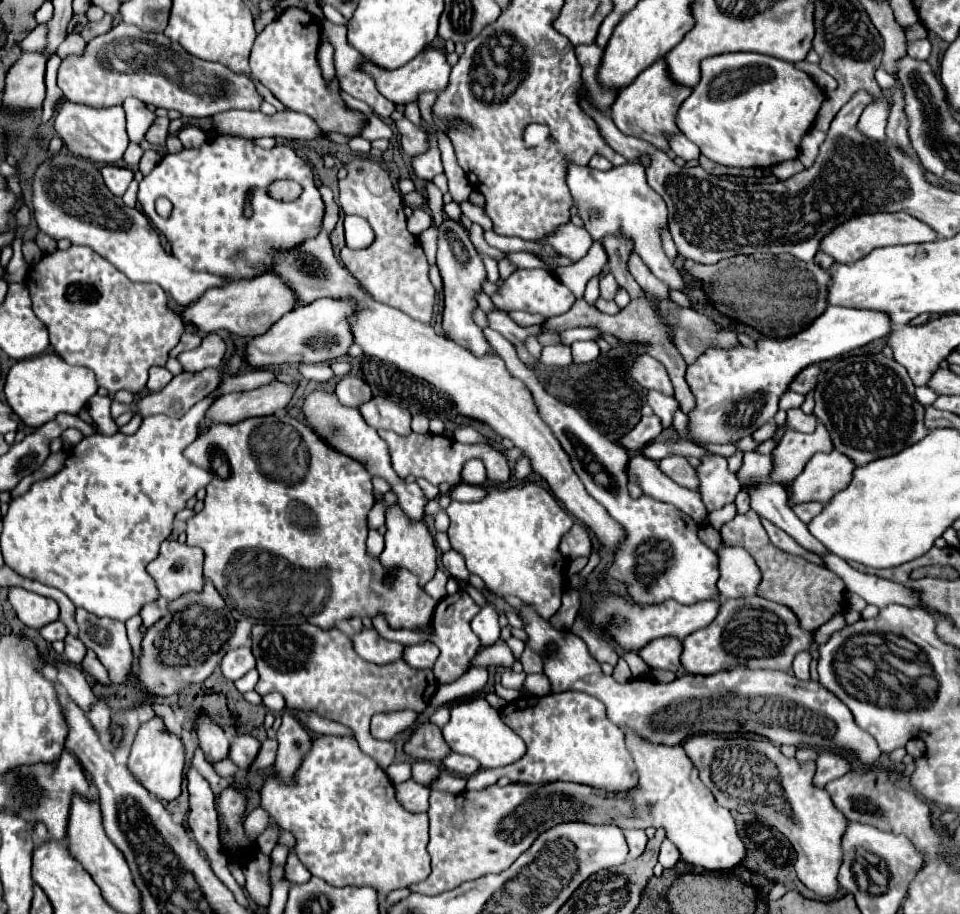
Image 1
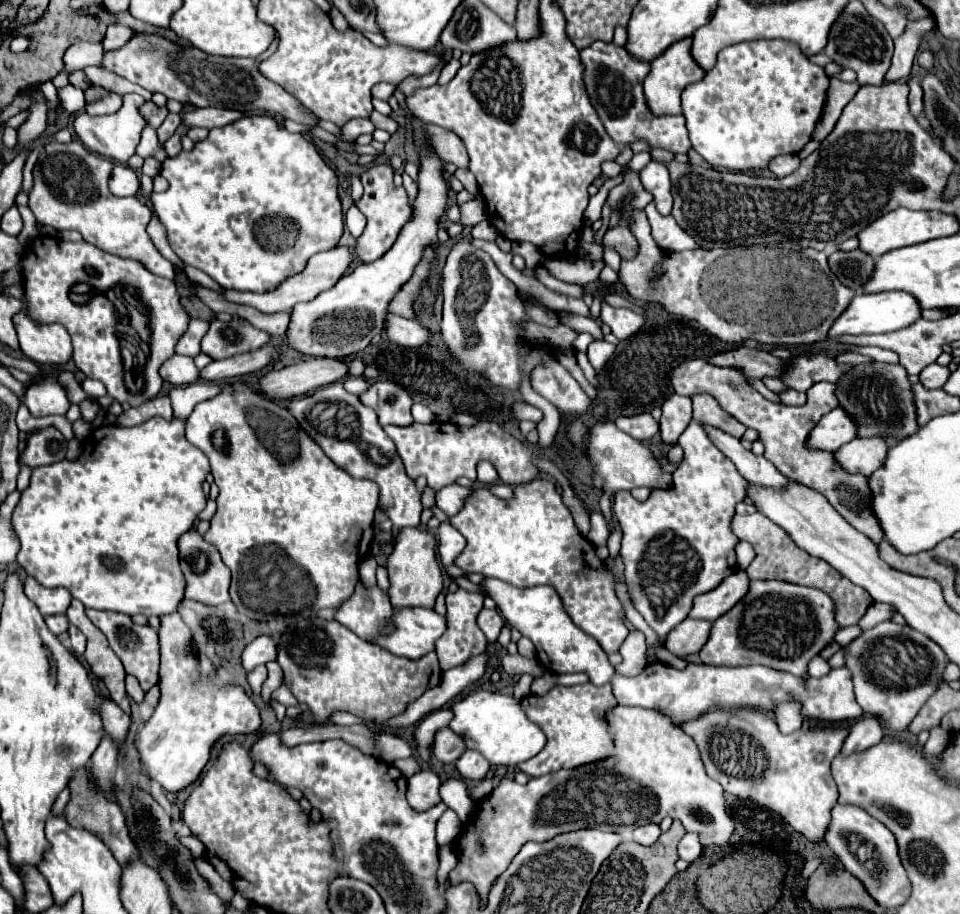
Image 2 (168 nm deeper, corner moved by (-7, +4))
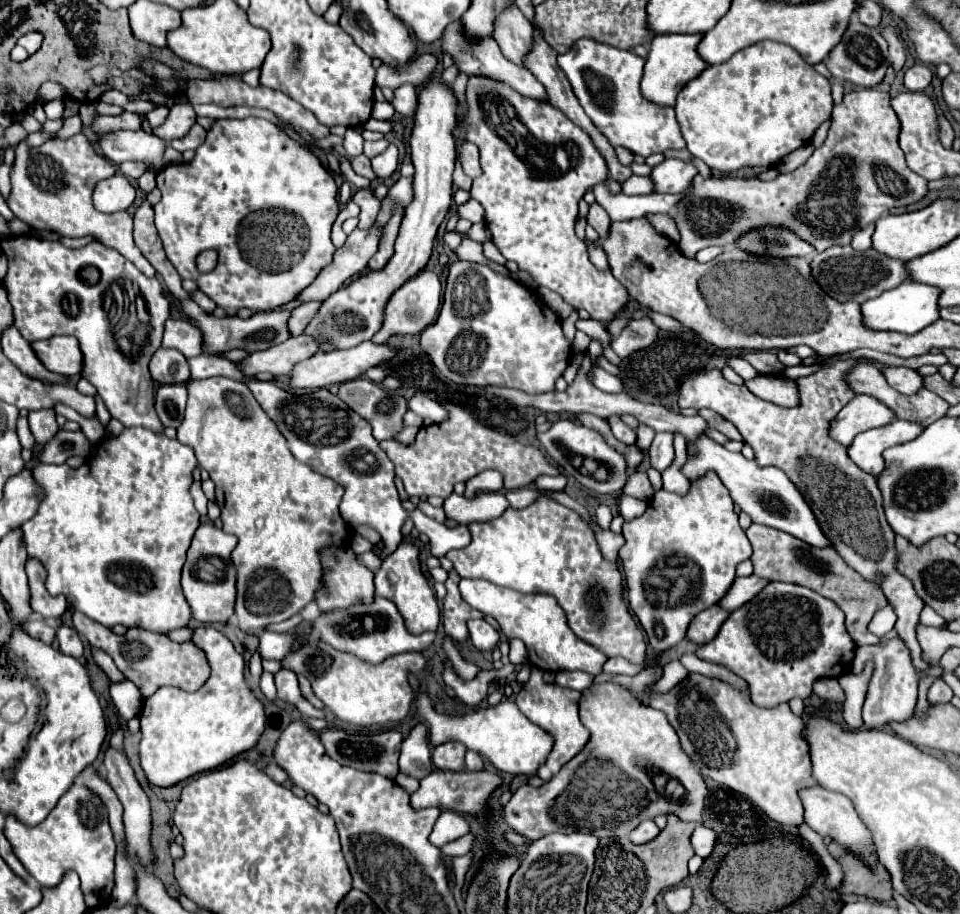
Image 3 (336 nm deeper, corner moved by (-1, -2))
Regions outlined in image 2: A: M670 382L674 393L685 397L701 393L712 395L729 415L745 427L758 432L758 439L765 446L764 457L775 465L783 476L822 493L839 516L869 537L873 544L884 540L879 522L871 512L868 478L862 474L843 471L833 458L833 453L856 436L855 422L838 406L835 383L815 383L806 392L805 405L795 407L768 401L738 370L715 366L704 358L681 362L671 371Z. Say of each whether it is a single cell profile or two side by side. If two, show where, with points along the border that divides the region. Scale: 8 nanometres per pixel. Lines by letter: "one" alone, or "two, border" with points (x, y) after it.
A: two, border (838, 406), (829, 410), (814, 425), (805, 440), (807, 448), (824, 450), (832, 454)

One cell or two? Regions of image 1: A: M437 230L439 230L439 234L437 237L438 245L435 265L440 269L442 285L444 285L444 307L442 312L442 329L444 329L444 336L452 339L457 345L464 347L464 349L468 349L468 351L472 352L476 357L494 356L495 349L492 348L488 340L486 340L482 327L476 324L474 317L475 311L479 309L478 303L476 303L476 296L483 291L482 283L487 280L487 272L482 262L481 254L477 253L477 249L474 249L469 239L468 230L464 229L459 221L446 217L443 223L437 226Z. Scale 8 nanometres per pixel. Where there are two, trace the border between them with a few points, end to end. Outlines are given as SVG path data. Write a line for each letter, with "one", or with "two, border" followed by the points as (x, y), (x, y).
A: one

